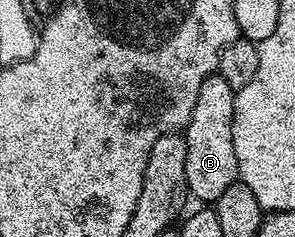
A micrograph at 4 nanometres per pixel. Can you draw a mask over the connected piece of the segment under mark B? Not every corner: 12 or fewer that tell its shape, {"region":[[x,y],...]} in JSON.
{"region":[[202,82],[182,135],[188,191],[200,202],[237,183],[236,89]]}

